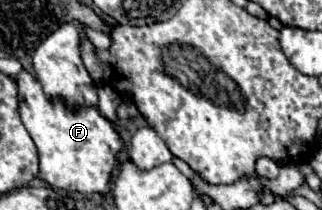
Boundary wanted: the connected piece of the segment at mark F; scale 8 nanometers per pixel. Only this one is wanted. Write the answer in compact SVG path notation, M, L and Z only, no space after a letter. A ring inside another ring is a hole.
M26 70L16 76L16 82L20 88L20 116L40 154L40 178L66 192L108 194L116 156L124 146L112 124L102 118L96 108L72 112L62 102L50 102L40 82Z

